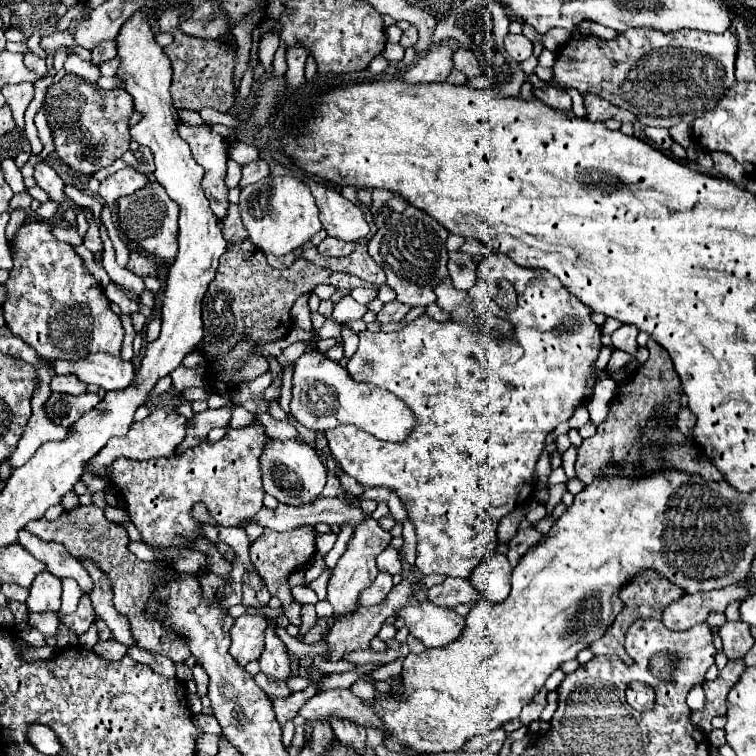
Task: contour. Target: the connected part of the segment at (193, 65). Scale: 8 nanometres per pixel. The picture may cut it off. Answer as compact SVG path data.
M169 8L161 14L159 26L163 32L173 34L173 42L165 48L173 64L173 84L171 96L173 106L177 110L195 110L199 112L205 106L211 106L219 112L227 112L235 102L235 52L231 52L221 40L205 40L205 38L189 38L179 32L179 12Z

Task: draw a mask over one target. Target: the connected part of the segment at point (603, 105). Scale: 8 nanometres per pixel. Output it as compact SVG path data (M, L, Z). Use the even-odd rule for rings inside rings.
M585 94L585 108L587 108L587 118L591 122L605 122L609 118L615 118L619 122L635 122L635 116L631 112L615 108L611 102L595 94Z

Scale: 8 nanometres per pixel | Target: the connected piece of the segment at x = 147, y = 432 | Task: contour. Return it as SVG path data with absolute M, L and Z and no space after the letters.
M169 408L153 410L145 420L133 422L129 426L129 432L123 438L113 438L107 442L107 446L87 464L89 472L95 472L103 478L107 478L107 468L117 458L131 458L131 460L149 460L149 458L161 458L161 456L173 456L177 446L185 438L185 416L177 414Z

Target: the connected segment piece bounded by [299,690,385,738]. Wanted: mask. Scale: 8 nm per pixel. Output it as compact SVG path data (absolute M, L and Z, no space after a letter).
M351 690L321 692L309 698L299 714L305 720L317 720L317 722L329 722L331 718L341 718L365 728L375 726L383 732L385 738L385 728L381 728L381 720L377 720L377 712L373 712L369 702L359 702L359 698L351 694Z

